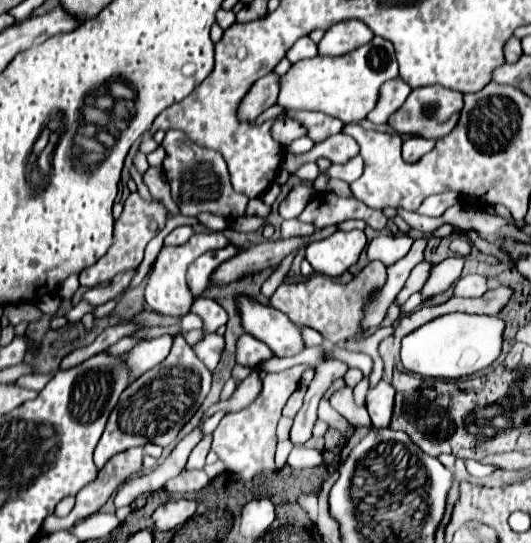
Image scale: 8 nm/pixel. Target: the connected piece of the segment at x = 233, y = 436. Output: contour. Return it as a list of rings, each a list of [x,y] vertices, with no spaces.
[[[296,365],[292,369],[280,373],[266,373],[264,389],[260,397],[240,413],[226,415],[214,431],[212,449],[218,459],[226,465],[230,473],[236,473],[240,479],[250,481],[254,475],[262,471],[276,471],[274,467],[274,449],[276,449],[276,423],[280,419],[280,411],[286,405],[288,397],[296,391],[300,383],[300,375],[304,373],[304,365]]]

